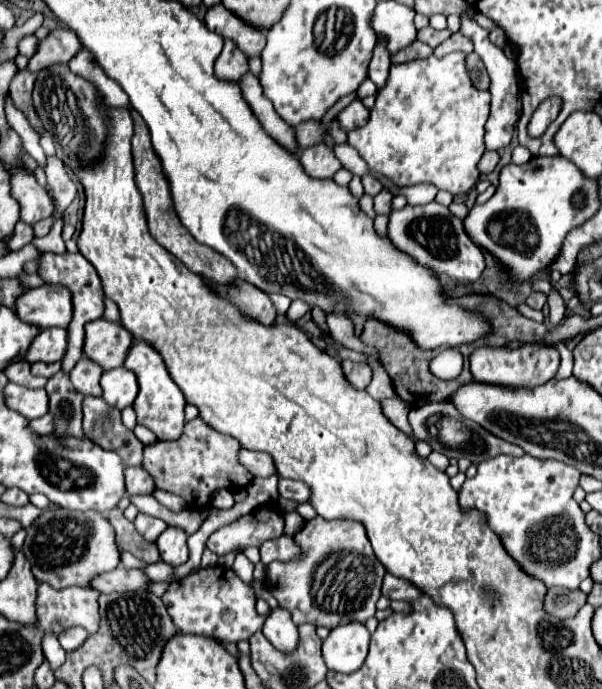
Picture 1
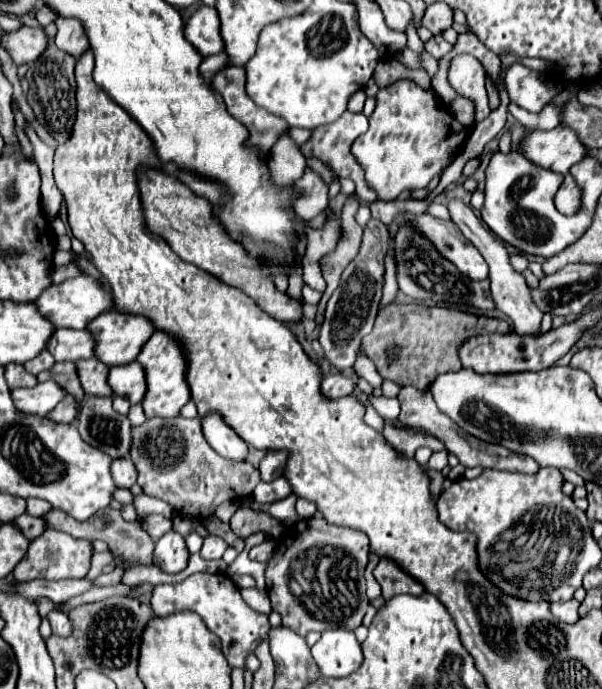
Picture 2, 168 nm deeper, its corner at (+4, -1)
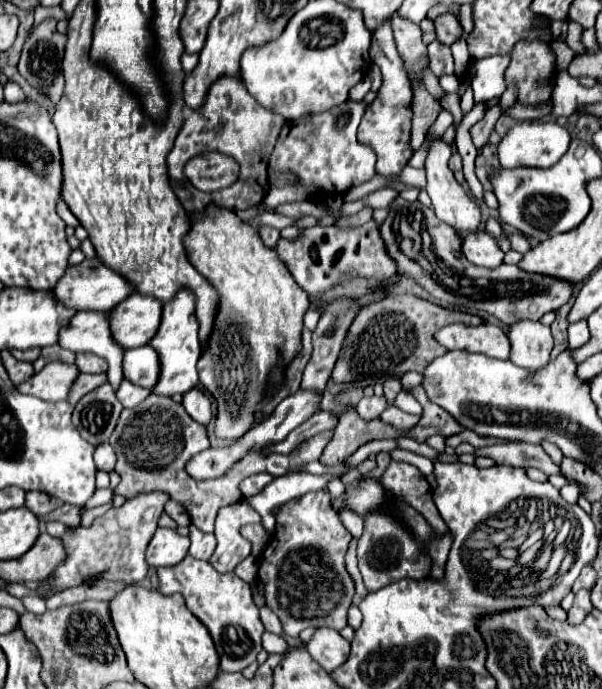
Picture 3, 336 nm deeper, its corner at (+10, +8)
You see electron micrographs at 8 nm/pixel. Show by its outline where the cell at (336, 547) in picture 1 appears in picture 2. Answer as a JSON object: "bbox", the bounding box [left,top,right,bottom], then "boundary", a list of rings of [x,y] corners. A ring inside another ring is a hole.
{"bbox":[266,518,370,636],"boundary":[[[322,518],[300,520],[280,538],[276,556],[266,566],[266,588],[272,610],[282,616],[284,626],[300,636],[312,630],[356,630],[370,604],[364,578],[368,554],[368,536],[364,532],[328,524]]]}

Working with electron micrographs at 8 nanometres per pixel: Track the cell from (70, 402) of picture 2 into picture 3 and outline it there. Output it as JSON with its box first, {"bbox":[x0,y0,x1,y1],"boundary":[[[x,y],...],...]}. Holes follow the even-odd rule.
{"bbox":[68,373,108,405],"boundary":[[[82,373],[82,375],[78,377],[78,381],[74,381],[74,389],[70,391],[68,403],[70,403],[70,405],[76,405],[78,399],[82,399],[86,393],[90,393],[92,389],[96,389],[96,387],[100,387],[100,385],[104,385],[104,383],[108,383],[106,373],[98,373],[98,375]]]}

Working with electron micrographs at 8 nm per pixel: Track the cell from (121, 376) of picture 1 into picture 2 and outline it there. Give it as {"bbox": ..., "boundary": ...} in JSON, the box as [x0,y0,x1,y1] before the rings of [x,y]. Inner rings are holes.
{"bbox":[108,362,144,404],"boundary":[[[138,362],[112,366],[108,372],[108,386],[114,396],[122,396],[130,400],[130,404],[140,404],[140,398],[144,398],[144,370],[140,370]]]}

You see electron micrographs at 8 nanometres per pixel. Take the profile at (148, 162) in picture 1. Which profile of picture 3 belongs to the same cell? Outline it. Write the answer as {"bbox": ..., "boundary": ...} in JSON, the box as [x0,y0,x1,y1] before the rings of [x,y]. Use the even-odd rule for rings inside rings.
{"bbox":[184,205,310,439],"boundary":[[[212,205],[212,207],[206,209],[204,213],[198,213],[198,215],[192,215],[192,217],[196,219],[196,223],[192,225],[190,233],[186,235],[186,241],[184,241],[186,251],[188,251],[188,255],[190,255],[192,265],[196,265],[198,273],[200,273],[202,277],[206,277],[208,283],[214,285],[214,289],[216,289],[218,295],[220,295],[220,299],[218,299],[218,313],[216,313],[216,317],[214,317],[212,333],[210,333],[210,337],[208,337],[208,341],[206,341],[204,353],[202,353],[200,359],[198,359],[198,375],[200,375],[202,387],[204,387],[204,389],[212,395],[212,399],[216,401],[214,435],[220,437],[220,439],[240,439],[240,437],[252,427],[254,413],[256,413],[256,405],[258,405],[258,403],[264,399],[264,395],[266,395],[266,389],[268,389],[268,387],[266,387],[266,385],[268,385],[268,375],[270,375],[272,367],[278,363],[278,359],[282,359],[282,365],[288,367],[288,365],[296,359],[296,355],[300,353],[300,349],[302,349],[302,329],[304,329],[304,313],[306,313],[308,307],[310,307],[310,299],[308,299],[308,293],[302,293],[302,289],[298,289],[298,285],[294,285],[294,279],[290,277],[290,273],[286,273],[286,269],[282,269],[282,263],[276,261],[278,257],[274,257],[274,251],[268,249],[268,247],[262,243],[260,235],[258,235],[250,225],[246,225],[244,221],[240,221],[232,211],[228,211],[228,209],[218,209],[218,207]]]}

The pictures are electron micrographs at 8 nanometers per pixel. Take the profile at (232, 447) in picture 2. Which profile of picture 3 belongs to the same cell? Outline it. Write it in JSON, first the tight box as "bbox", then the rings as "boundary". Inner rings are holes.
{"bbox":[182,389,212,425],"boundary":[[[190,389],[190,391],[186,391],[186,393],[182,395],[182,407],[186,409],[186,413],[188,413],[194,421],[198,421],[198,423],[202,423],[202,425],[206,425],[206,423],[210,421],[210,417],[212,417],[210,401],[208,401],[208,397],[206,397],[200,389]]]}

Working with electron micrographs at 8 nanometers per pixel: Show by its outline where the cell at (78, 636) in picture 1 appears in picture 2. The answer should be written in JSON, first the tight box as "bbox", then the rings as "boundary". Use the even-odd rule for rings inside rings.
{"bbox":[50,612,72,638],"boundary":[[[56,612],[52,614],[50,618],[50,624],[52,624],[52,632],[60,638],[68,638],[72,634],[72,620],[68,618],[68,614],[64,612]]]}

